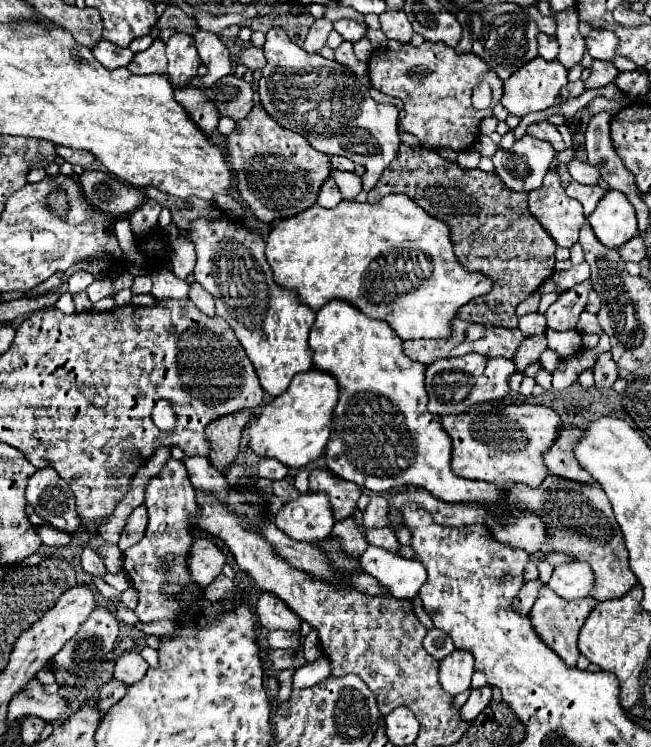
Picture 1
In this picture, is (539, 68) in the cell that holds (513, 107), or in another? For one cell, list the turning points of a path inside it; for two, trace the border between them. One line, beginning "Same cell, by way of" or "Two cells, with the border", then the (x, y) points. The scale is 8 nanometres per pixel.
Same cell, by way of (520, 82)

